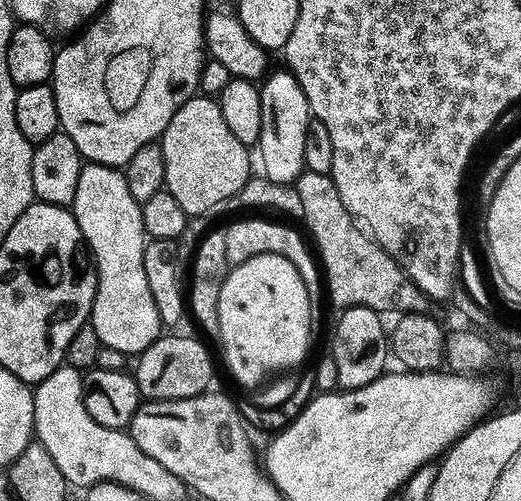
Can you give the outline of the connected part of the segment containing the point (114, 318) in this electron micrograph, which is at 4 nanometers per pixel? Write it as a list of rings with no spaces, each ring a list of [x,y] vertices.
[[[88,164],[78,182],[74,215],[96,269],[96,301],[92,307],[90,326],[98,334],[101,345],[107,351],[120,352],[125,358],[139,357],[154,341],[161,339],[162,325],[154,294],[150,294],[150,282],[146,282],[144,255],[150,237],[144,229],[143,207],[136,201],[134,194],[130,194],[127,175],[119,168]]]

